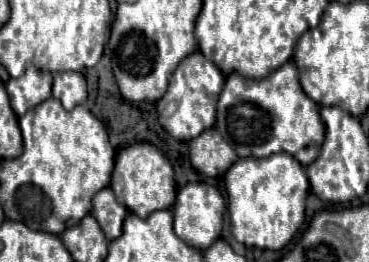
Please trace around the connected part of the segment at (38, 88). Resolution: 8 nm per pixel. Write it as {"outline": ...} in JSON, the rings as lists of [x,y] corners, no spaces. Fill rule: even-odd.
{"outline":[[[29,66],[29,70],[17,80],[25,100],[27,100],[27,108],[35,108],[37,104],[41,104],[43,100],[51,98],[51,84],[53,78],[47,70],[37,70],[33,66]]]}

